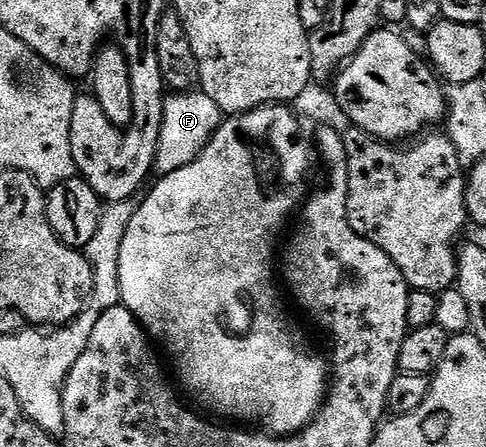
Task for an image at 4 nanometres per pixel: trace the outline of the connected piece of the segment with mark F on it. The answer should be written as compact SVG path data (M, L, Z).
M203 90L172 92L163 97L162 107L158 113L160 132L156 136L156 167L160 176L168 176L182 166L190 166L204 147L212 141L212 136L220 129L222 113L219 106Z

